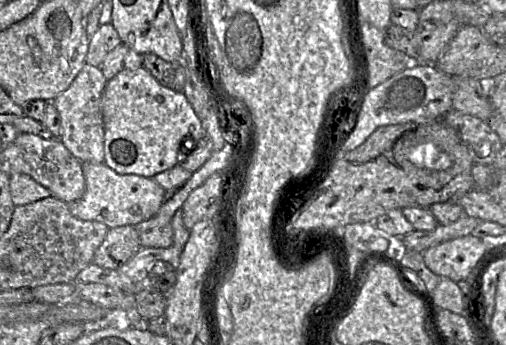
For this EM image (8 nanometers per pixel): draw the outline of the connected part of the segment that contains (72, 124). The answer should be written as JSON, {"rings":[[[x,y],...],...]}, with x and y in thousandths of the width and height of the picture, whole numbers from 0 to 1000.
{"rings":[[[170,183],[136,255],[105,290],[121,339],[119,406],[160,470],[206,472],[206,354],[200,287],[211,238],[198,194]]]}

